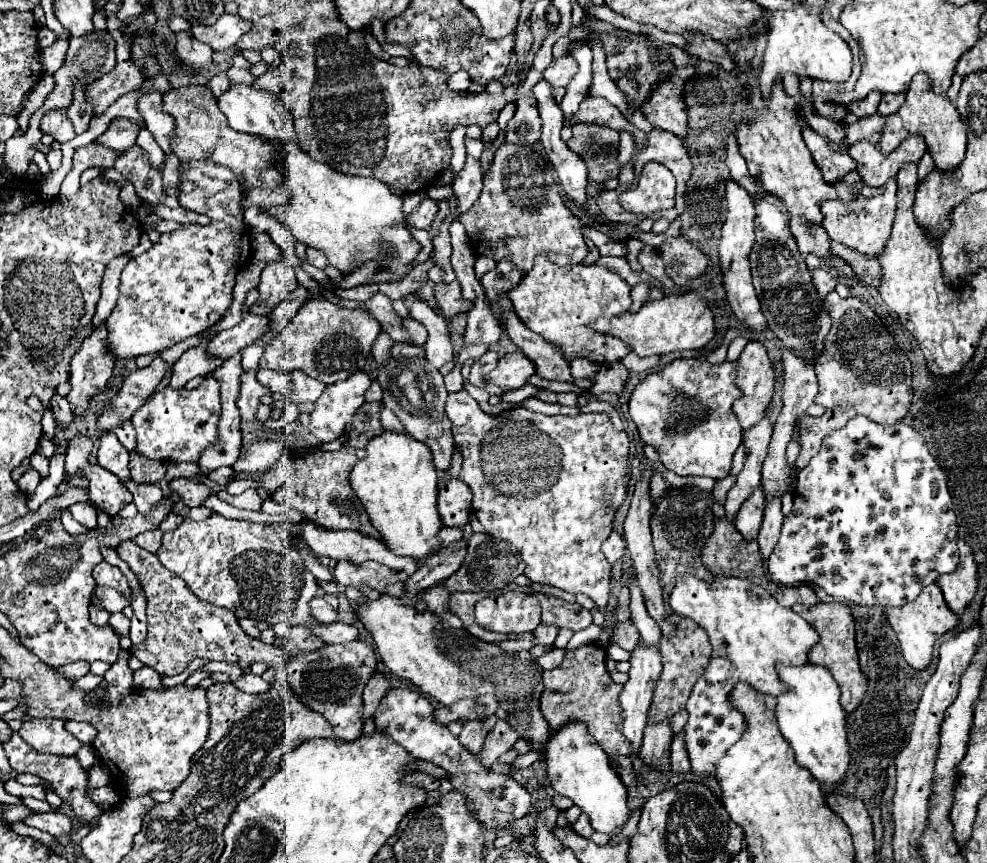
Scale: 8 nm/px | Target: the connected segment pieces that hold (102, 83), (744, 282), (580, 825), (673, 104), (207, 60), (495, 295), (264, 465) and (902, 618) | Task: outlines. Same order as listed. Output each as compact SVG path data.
M120 62L120 64L116 64L116 68L112 72L104 74L98 82L92 82L90 86L86 86L84 94L86 94L86 100L94 108L94 116L100 116L120 96L124 96L132 90L138 90L144 82L144 78L140 74L142 72L138 68L132 68L130 62Z
M732 178L726 180L726 200L728 200L728 214L726 222L722 226L722 236L720 236L720 266L724 274L724 290L728 296L728 302L736 314L736 320L740 326L762 330L766 326L764 314L760 310L760 300L756 298L752 278L750 278L750 262L748 254L754 246L754 198Z
M580 814L578 820L576 820L574 824L570 824L570 828L572 828L578 836L584 836L584 838L588 838L588 836L594 832L592 826L590 826L590 822L588 822L588 816L586 816L586 814Z
M692 66L676 68L672 76L658 82L650 96L640 104L640 110L654 128L668 130L680 138L686 136L686 106L682 102L682 86L692 74Z
M180 32L178 34L178 42L176 42L176 52L180 56L180 60L192 68L192 70L200 70L212 64L214 58L214 50L210 46L206 46L204 42L196 40L192 34L188 32Z
M502 258L494 270L486 272L480 278L486 298L490 298L490 306L496 312L496 318L500 318L500 310L512 310L508 290L512 286L516 286L520 282L520 278L522 278L522 272L514 266L514 262L510 258Z
M270 440L262 444L252 444L248 448L246 458L238 458L236 464L232 466L234 470L244 470L244 472L262 472L268 470L270 466L276 466L278 460L284 454L284 444Z
M930 584L922 590L922 594L910 602L910 604L904 604L900 608L892 608L888 606L886 608L886 620L890 622L890 626L894 628L894 632L898 634L898 640L900 640L900 648L902 648L902 654L904 654L904 660L916 668L916 670L922 670L930 664L932 660L932 648L934 648L934 642L946 634L948 630L952 630L956 624L958 624L958 618L956 614L946 606L944 598L942 598L942 590L936 586L936 584Z

